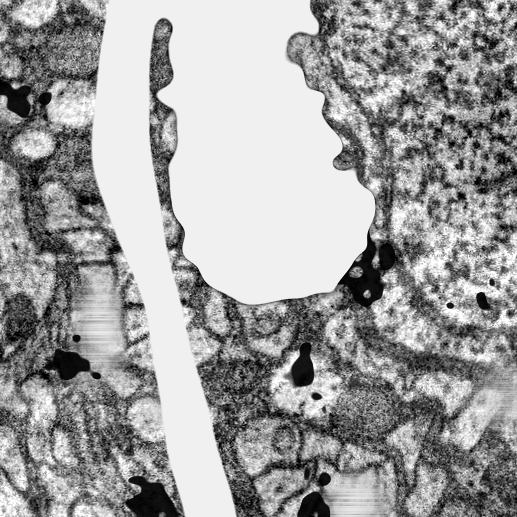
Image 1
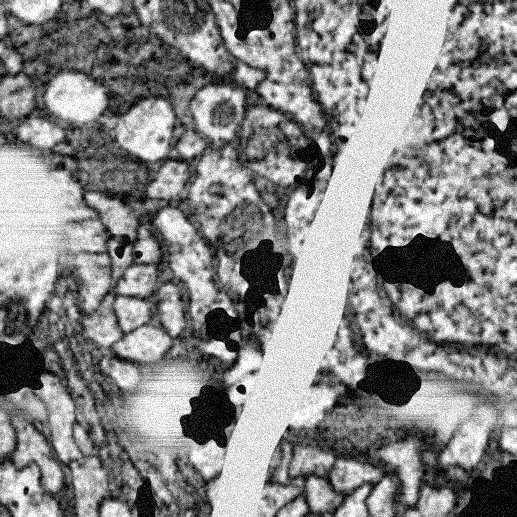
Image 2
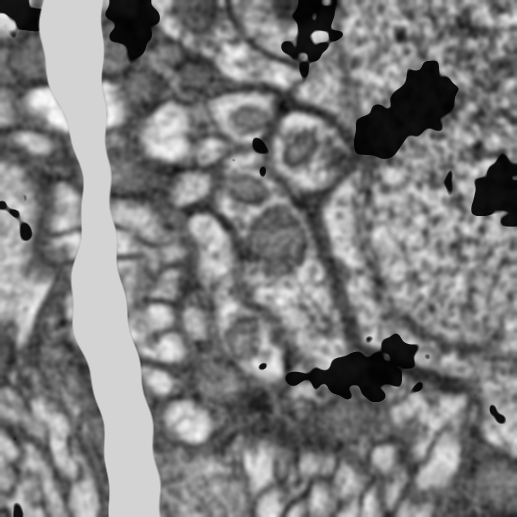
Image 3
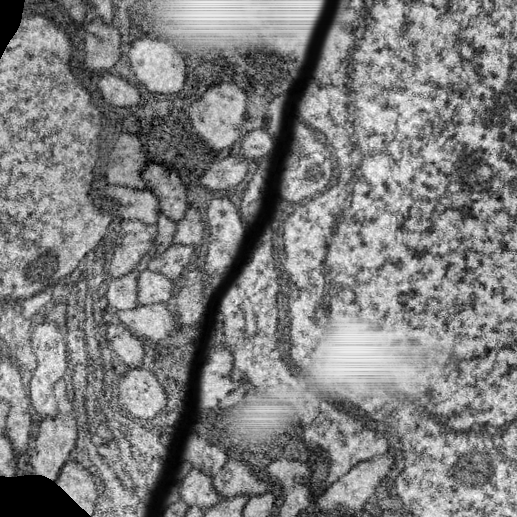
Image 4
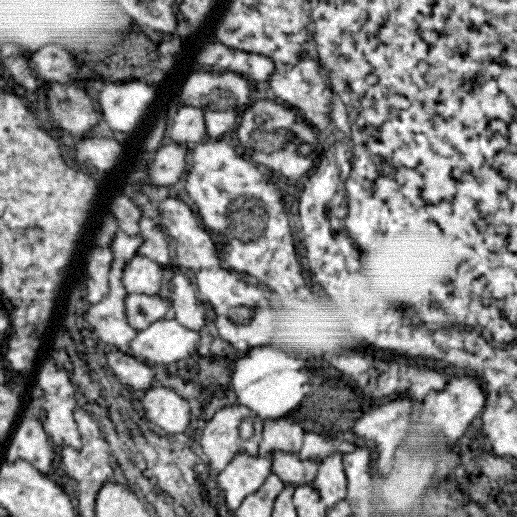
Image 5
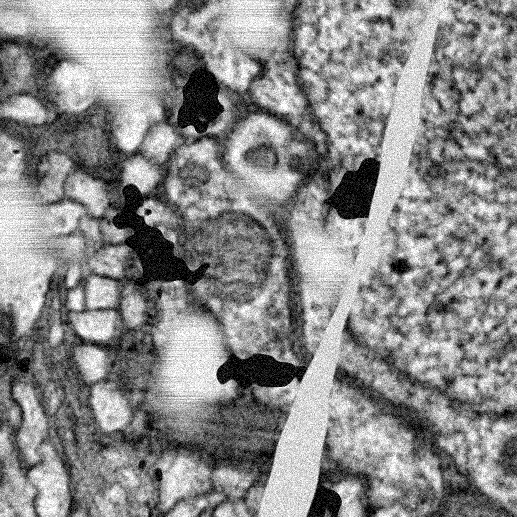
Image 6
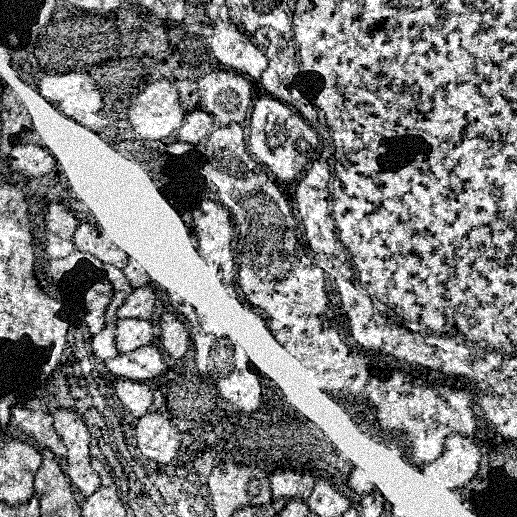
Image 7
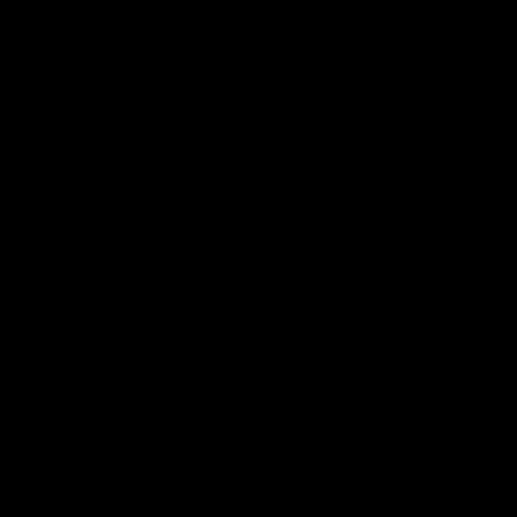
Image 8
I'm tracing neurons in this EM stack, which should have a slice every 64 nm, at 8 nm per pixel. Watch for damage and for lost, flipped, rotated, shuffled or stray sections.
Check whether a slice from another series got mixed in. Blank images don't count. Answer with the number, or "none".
none

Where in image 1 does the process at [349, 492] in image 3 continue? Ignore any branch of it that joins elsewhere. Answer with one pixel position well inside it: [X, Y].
[354, 458]

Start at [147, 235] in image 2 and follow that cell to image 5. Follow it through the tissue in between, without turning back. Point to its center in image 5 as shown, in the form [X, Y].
[158, 244]

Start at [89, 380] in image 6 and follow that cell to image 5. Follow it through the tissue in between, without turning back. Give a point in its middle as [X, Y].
[136, 374]

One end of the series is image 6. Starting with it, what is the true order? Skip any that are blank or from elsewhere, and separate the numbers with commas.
6, 7, 3, 4, 2, 1, 5

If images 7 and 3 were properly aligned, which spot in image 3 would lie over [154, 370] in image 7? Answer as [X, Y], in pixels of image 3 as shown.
[171, 356]

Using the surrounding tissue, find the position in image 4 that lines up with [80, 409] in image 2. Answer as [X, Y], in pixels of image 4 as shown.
[73, 362]

